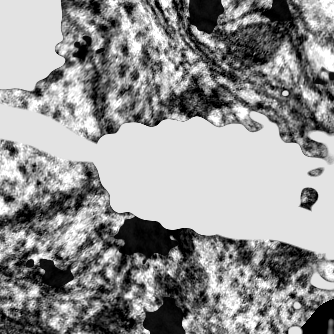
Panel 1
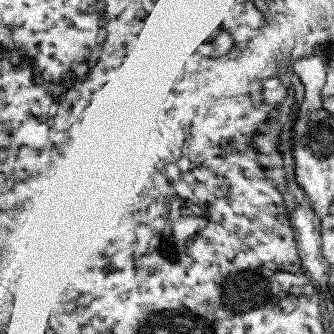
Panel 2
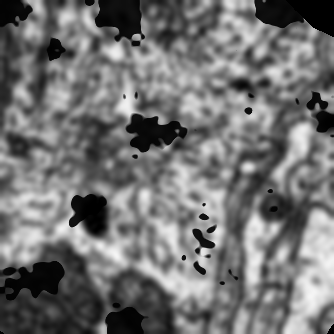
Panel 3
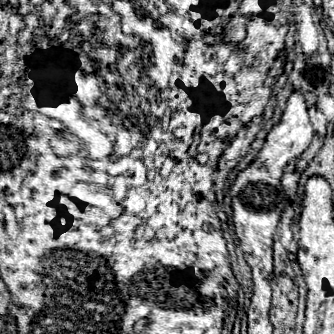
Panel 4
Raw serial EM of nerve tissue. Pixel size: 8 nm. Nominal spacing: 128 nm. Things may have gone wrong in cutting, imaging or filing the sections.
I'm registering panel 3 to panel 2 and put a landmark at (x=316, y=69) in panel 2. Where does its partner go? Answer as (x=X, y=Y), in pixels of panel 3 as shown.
(x=306, y=139)

